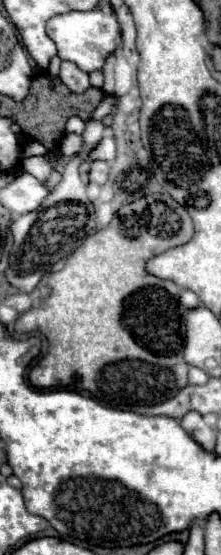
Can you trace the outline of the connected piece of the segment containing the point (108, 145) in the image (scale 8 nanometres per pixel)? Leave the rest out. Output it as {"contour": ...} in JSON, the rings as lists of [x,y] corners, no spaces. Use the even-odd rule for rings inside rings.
{"contour":[[[109,134],[89,152],[89,162],[95,162],[95,160],[105,160],[105,162],[115,160],[115,140]]]}

